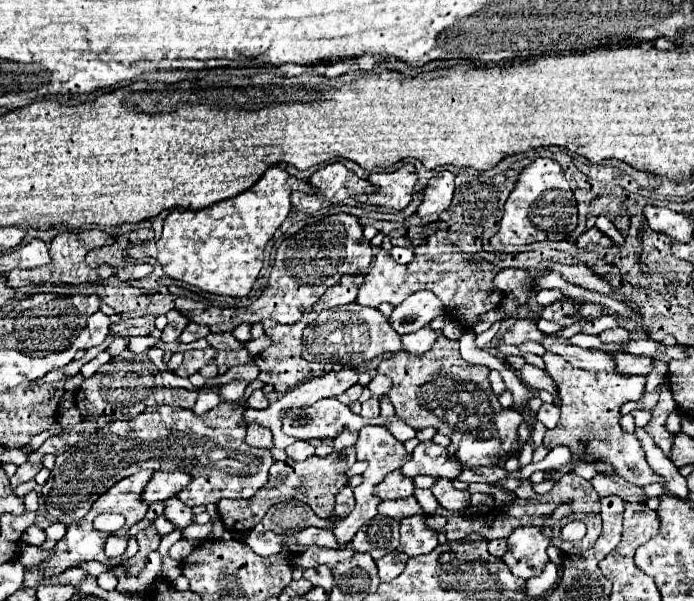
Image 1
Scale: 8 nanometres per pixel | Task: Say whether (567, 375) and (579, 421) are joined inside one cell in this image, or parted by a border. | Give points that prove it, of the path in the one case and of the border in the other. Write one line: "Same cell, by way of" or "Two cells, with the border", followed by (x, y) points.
Same cell, by way of (574, 396)

